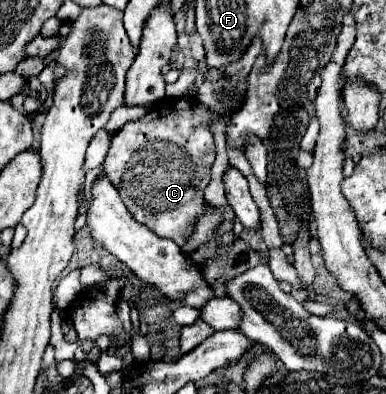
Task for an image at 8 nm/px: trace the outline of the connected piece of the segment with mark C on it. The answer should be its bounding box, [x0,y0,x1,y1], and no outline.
[103,99,215,247]

